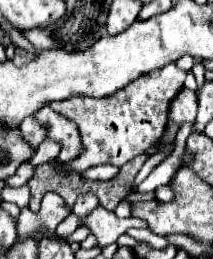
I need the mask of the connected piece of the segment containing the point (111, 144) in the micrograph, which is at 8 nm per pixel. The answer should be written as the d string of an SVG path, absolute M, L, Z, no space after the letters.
M170 63L137 78L121 92L115 92L107 98L75 96L61 102L51 102L49 106L55 112L67 116L79 126L83 138L83 154L69 162L69 166L77 172L85 172L87 168L99 164L113 164L121 168L135 158L135 152L145 152L149 146L159 144L167 124L171 98L175 98L175 94L183 88L183 82L185 72L179 70L175 63Z

